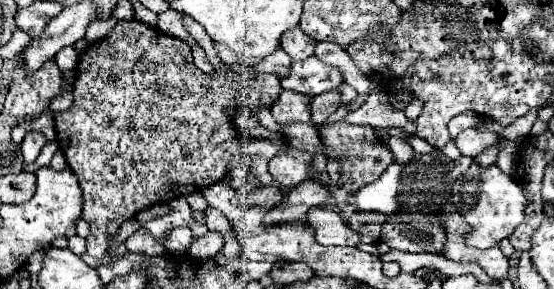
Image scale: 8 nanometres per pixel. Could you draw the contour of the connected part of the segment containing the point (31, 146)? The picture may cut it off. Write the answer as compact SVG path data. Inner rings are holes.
M28 133L28 135L24 137L24 141L22 141L24 161L26 161L26 163L34 163L44 145L46 145L46 139L44 139L42 133Z

